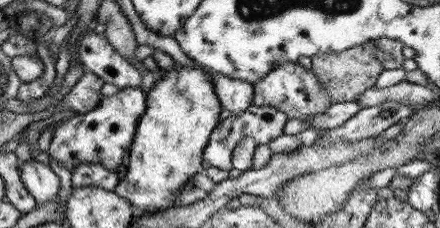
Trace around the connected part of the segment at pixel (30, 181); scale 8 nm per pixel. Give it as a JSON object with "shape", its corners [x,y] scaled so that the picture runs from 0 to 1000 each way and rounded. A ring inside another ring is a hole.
{"shape":[[[70,693],[43,719],[43,763],[82,899],[105,899],[105,886],[123,882],[134,829],[132,772],[107,724]]]}

